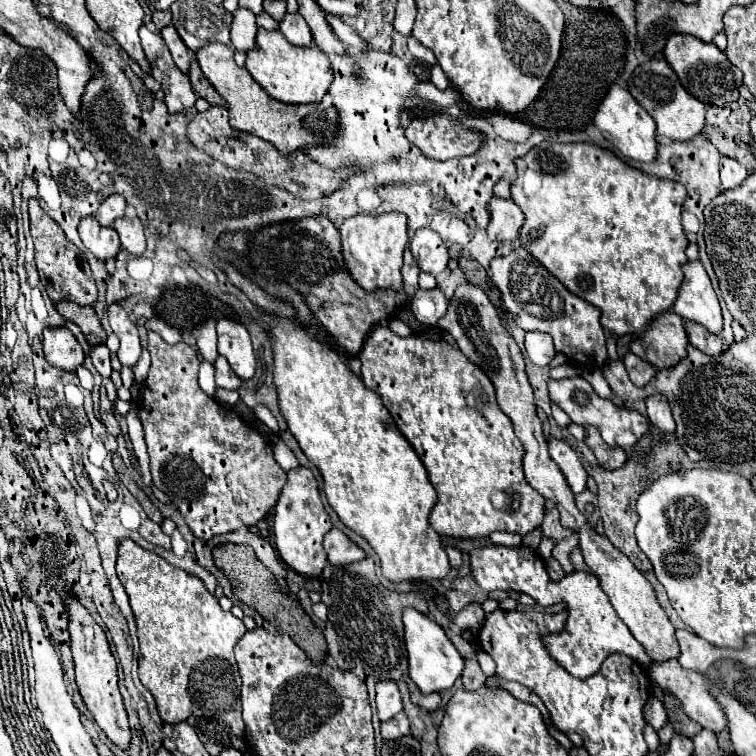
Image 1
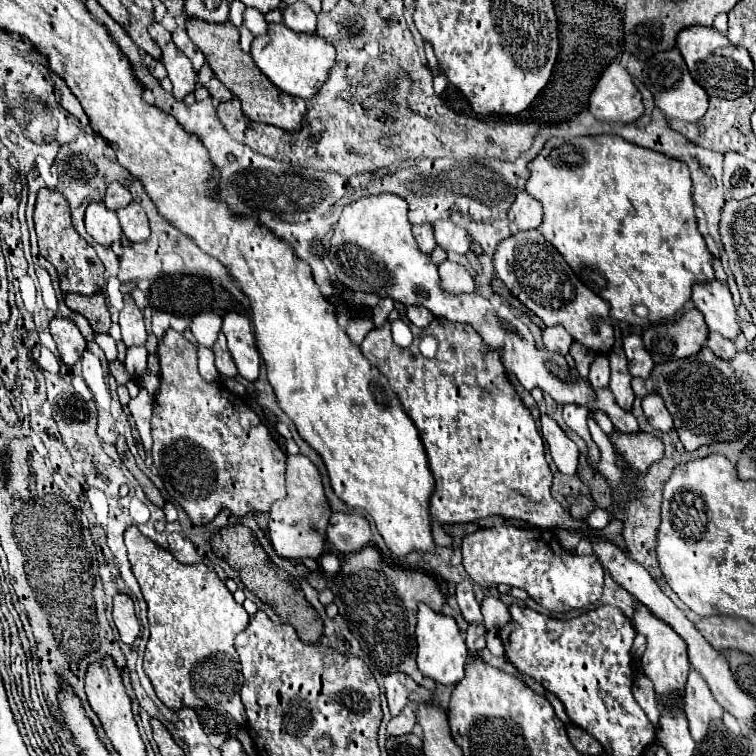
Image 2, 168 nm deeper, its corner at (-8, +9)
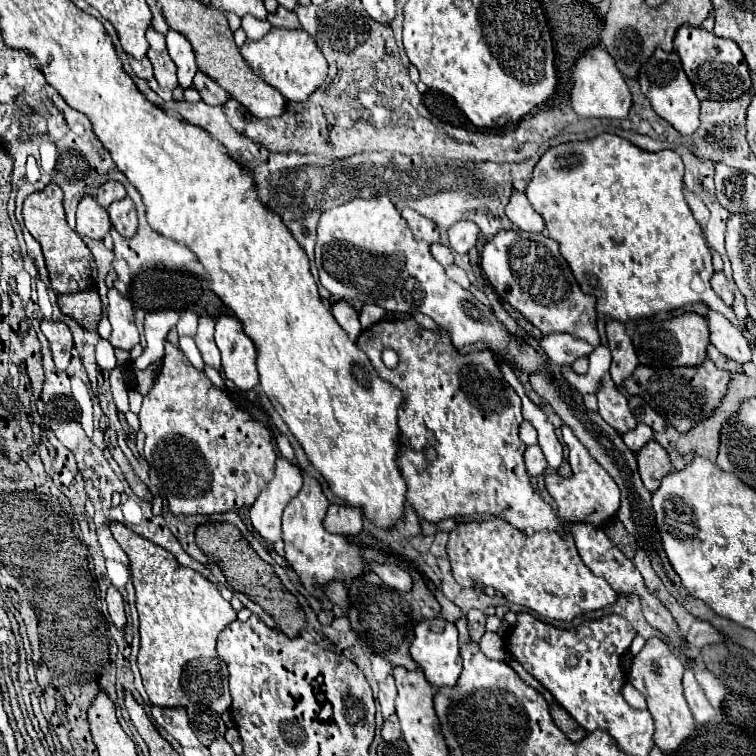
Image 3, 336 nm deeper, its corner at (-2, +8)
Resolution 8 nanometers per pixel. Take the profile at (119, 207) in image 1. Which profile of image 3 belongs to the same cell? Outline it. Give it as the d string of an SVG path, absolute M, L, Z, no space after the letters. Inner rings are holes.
M107 181L99 187L97 191L97 201L101 207L109 207L113 201L119 201L123 199L127 193L125 193L125 187L119 183L119 181Z

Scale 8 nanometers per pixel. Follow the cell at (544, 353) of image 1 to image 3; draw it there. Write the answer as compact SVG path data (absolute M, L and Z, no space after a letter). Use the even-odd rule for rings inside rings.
M567 333L547 335L539 341L539 345L549 355L549 359L561 367L571 365L575 359L589 357L593 353L593 347L587 341L575 339L573 335L567 335Z

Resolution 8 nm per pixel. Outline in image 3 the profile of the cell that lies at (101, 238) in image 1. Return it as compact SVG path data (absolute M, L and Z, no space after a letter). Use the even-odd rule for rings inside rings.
M83 197L77 207L77 233L91 239L103 239L111 229L109 215L95 197Z

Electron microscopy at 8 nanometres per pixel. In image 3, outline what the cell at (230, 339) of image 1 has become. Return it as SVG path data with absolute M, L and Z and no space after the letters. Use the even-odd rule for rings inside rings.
M223 315L215 325L215 343L221 351L225 377L241 391L251 391L259 383L255 343L243 331L237 317Z

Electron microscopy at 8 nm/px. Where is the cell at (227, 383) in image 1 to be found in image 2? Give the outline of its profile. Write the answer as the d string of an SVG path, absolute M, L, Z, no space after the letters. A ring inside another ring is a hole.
M219 334L215 346L213 346L213 352L215 352L215 366L219 370L219 374L227 376L227 378L235 378L237 376L237 366L227 350L227 342L225 342L225 336Z

